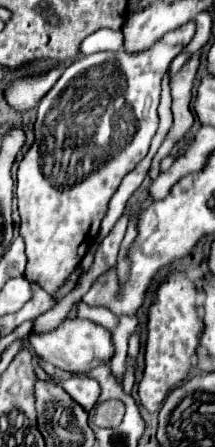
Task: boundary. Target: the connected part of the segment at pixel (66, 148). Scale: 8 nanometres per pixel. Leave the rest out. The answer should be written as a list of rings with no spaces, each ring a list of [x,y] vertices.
[[[188,22],[150,50],[128,54],[124,48],[118,52],[98,52],[82,56],[66,66],[64,74],[56,82],[56,88],[44,96],[38,104],[38,118],[34,124],[36,140],[18,166],[18,212],[20,212],[20,236],[26,246],[26,272],[24,278],[38,282],[48,294],[56,292],[66,276],[80,264],[90,244],[96,240],[100,222],[108,210],[112,194],[118,190],[122,178],[136,168],[136,164],[148,154],[150,140],[158,128],[158,102],[160,80],[170,62],[182,52],[182,48],[194,38],[196,22]]]

